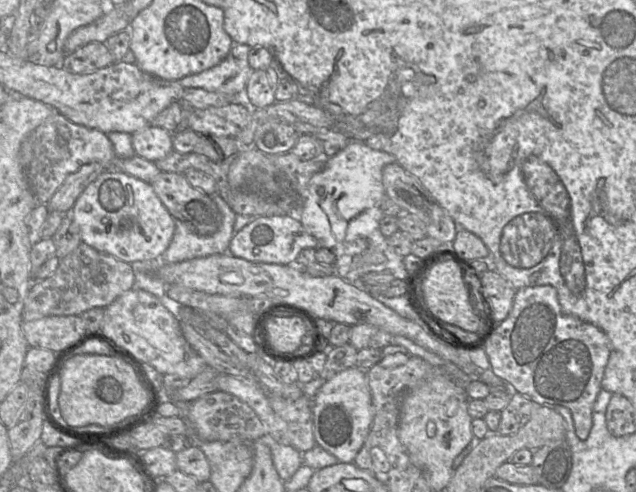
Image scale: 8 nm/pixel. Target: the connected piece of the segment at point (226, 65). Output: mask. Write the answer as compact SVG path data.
M234 43L227 56L217 65L200 73L175 80L185 88L201 88L244 102L245 87L252 72L248 63L250 47Z

